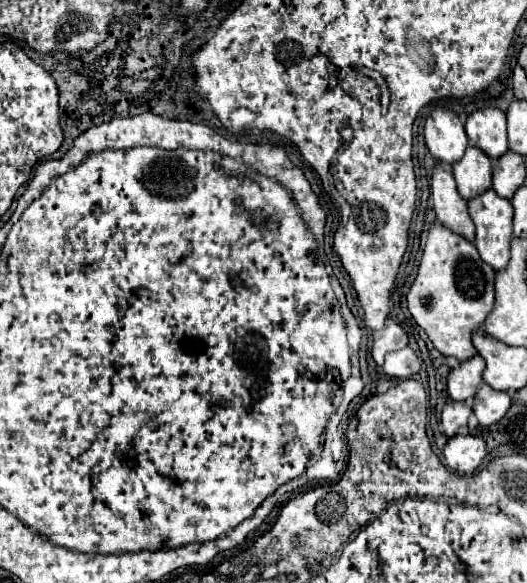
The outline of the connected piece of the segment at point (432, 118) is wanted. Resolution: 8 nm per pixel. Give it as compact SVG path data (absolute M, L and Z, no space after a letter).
M435 108L429 112L425 120L425 142L439 162L449 164L455 164L469 146L459 116L449 108Z

